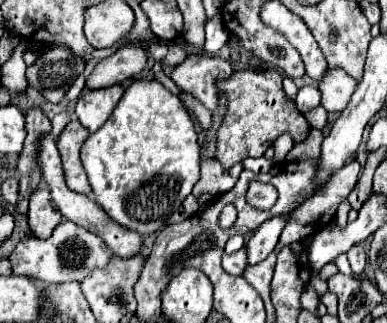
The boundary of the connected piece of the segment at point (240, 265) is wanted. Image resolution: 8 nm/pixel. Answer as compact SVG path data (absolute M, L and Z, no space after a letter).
M242 246L238 252L234 252L234 254L230 254L230 256L228 256L228 254L222 256L222 268L224 268L228 274L232 274L232 276L240 276L246 264L248 264L246 246Z

